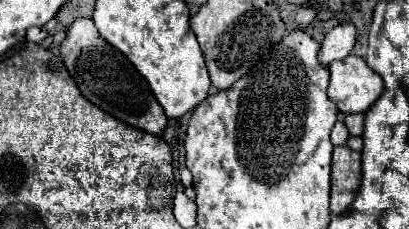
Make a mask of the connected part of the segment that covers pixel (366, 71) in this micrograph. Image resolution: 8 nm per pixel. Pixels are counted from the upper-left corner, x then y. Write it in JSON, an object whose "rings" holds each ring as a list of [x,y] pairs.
{"rings":[[[347,55],[341,61],[333,61],[329,65],[329,73],[331,73],[331,83],[327,89],[329,99],[337,105],[339,111],[347,113],[365,113],[383,93],[383,79],[367,67],[367,63],[361,57],[355,55]]]}

